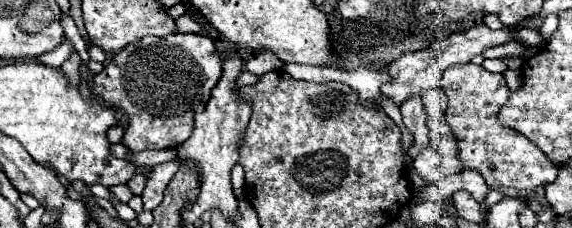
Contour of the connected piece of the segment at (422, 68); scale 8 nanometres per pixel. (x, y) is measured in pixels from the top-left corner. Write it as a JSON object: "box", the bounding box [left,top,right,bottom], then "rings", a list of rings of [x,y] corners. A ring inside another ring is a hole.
{"box":[385,25,513,105],"rings":[[[477,25],[477,27],[471,27],[467,31],[459,31],[459,33],[453,33],[437,43],[433,43],[431,47],[427,49],[421,49],[421,51],[413,51],[413,53],[405,53],[403,57],[399,57],[391,67],[389,67],[389,73],[393,77],[393,81],[389,85],[385,85],[385,95],[395,99],[399,105],[403,101],[407,101],[411,95],[421,95],[421,91],[425,89],[431,89],[431,87],[437,87],[441,83],[441,77],[443,73],[453,67],[453,65],[463,65],[463,63],[469,63],[475,55],[481,55],[485,49],[489,47],[495,47],[495,45],[501,45],[501,43],[509,43],[513,41],[513,33],[509,31],[509,27],[501,29],[501,31],[493,31],[489,29],[487,25]]]}

